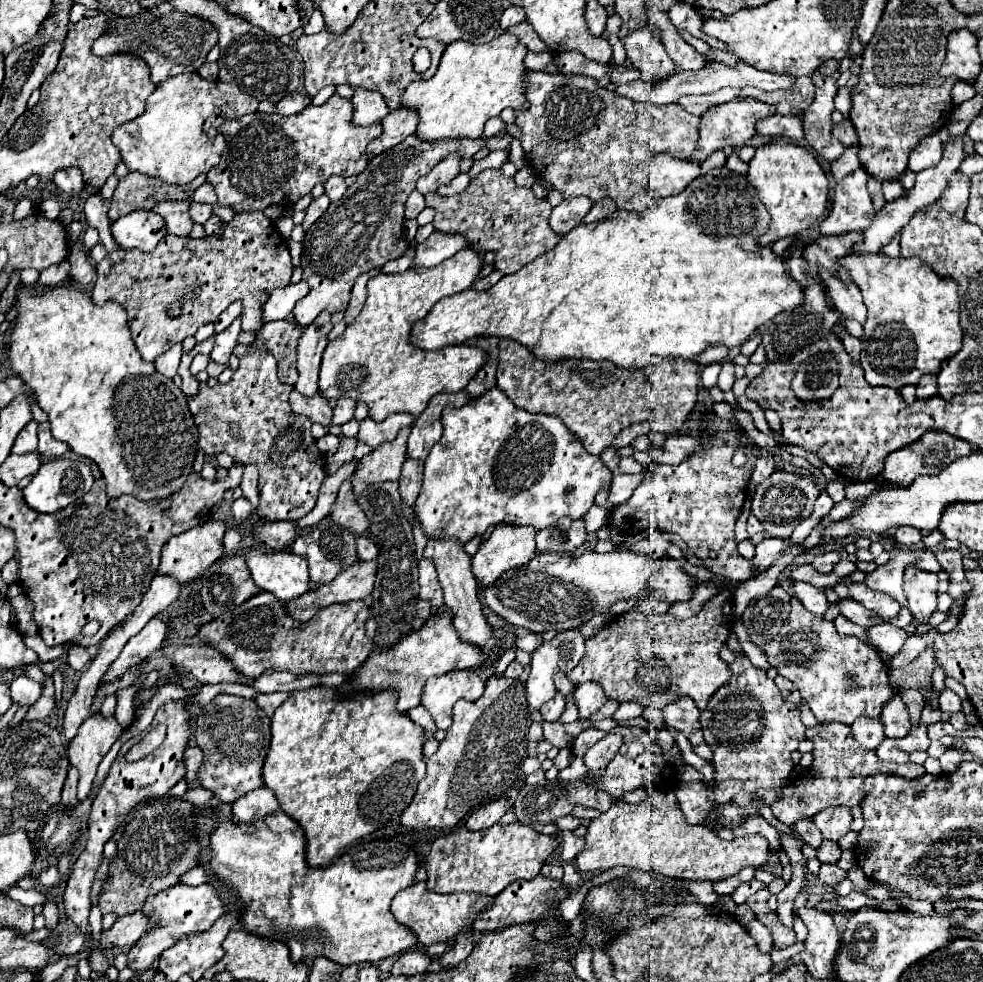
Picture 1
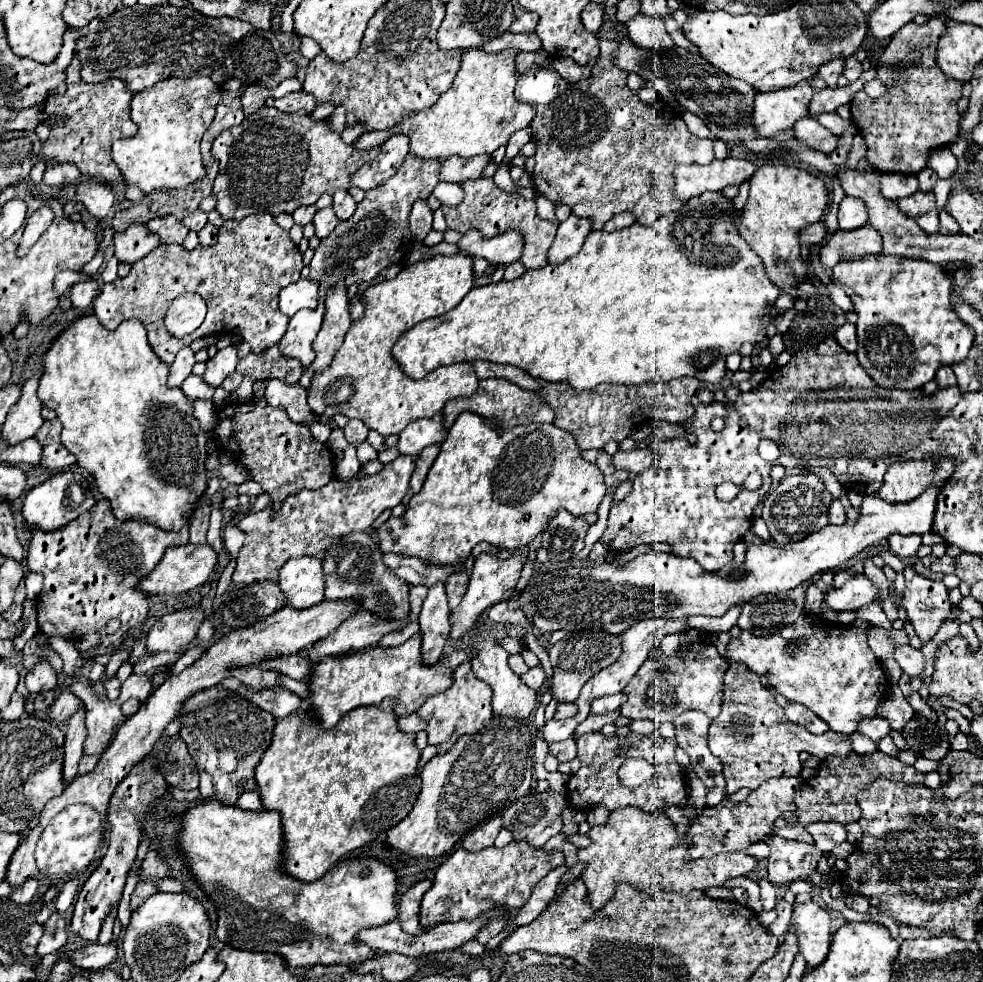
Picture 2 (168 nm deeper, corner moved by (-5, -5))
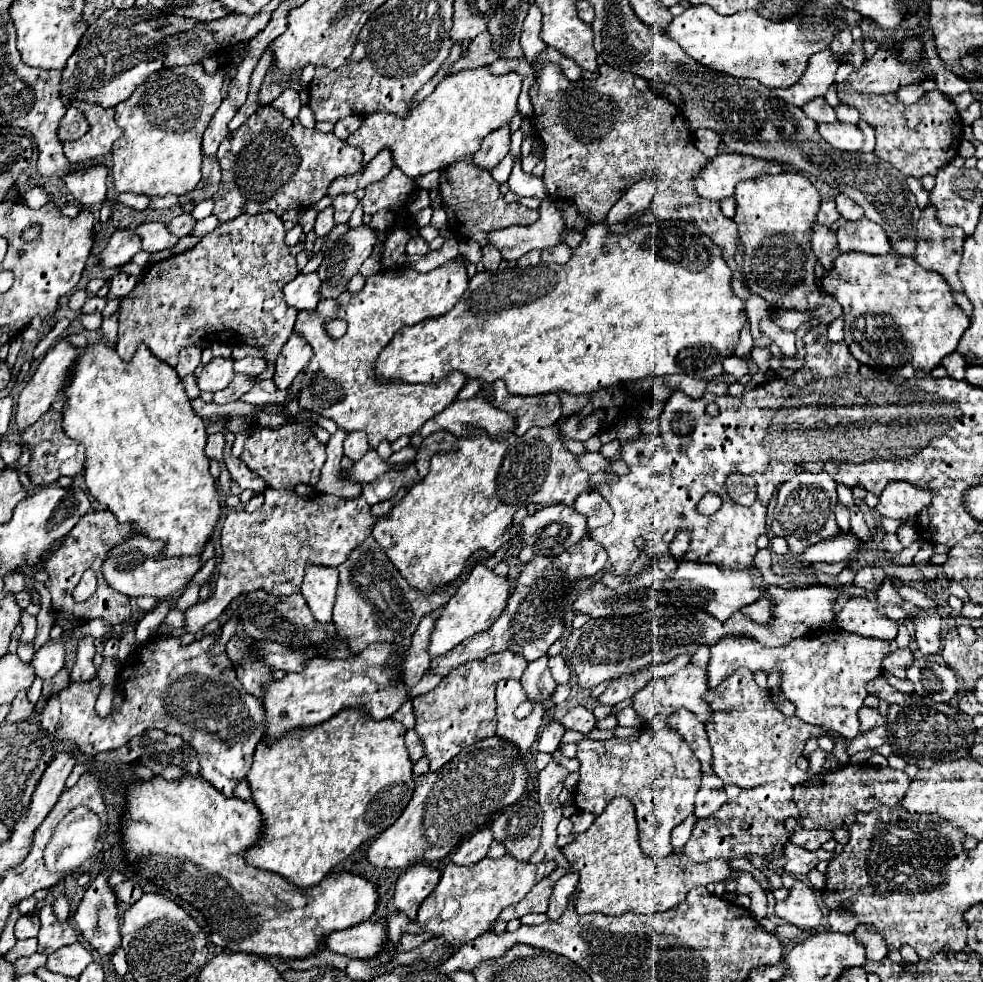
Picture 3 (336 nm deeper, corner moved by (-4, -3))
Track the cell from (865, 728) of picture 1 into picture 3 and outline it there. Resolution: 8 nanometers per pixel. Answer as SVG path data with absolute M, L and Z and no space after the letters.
M863 707L863 709L859 709L859 721L861 721L861 731L885 725L883 715L875 707Z

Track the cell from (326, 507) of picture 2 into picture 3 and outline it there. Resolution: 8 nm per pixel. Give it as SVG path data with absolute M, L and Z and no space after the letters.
M267 489L261 509L255 513L231 511L223 519L223 557L215 593L205 603L199 601L185 611L185 629L189 633L203 629L209 621L215 621L241 593L251 593L257 589L263 589L269 595L285 597L299 593L307 565L339 567L349 557L349 553L371 535L373 523L375 517L371 515L371 507L363 497L353 501L341 499L337 495L305 499L293 489Z

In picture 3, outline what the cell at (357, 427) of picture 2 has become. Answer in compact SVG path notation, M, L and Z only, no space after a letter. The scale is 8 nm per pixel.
M365 433L347 435L347 439L343 443L345 457L349 457L351 461L359 461L367 451L369 451L369 443L367 443L367 435Z

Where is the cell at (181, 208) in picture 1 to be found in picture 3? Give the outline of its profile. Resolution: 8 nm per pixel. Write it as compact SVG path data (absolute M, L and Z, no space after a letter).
M143 223L135 229L135 233L141 237L141 249L147 253L171 249L179 239L167 231L163 223Z

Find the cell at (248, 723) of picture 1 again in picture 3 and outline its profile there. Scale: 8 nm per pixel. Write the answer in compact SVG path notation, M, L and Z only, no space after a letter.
M221 629L213 635L205 633L189 645L179 637L153 635L121 665L115 691L121 693L123 705L117 711L111 711L107 717L97 715L95 701L103 685L95 675L91 681L71 683L63 691L53 693L41 713L41 727L59 741L75 743L81 753L91 757L125 745L145 729L181 735L197 751L201 777L223 795L233 795L235 785L247 777L259 737L265 735L265 709L259 699L239 685L225 653L207 655L219 635Z

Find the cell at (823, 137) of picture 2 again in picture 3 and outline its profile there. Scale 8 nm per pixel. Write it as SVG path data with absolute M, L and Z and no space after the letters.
M841 121L819 125L819 133L835 149L851 151L851 153L861 151L863 141L865 141L865 137L863 137L863 133L861 133L861 129L857 125L841 123Z

